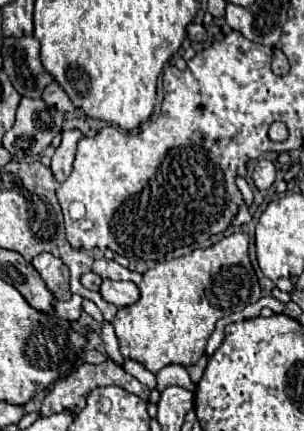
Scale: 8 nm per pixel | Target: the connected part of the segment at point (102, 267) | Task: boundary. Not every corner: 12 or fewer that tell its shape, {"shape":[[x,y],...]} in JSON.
{"shape":[[108,259],[94,261],[92,271],[112,281],[142,281],[142,275]]}

